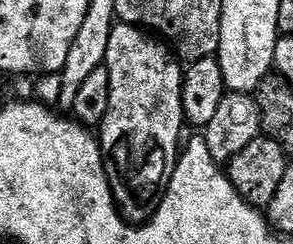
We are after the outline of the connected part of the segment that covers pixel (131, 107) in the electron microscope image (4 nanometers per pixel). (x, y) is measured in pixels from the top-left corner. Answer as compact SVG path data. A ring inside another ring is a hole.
M116 23L109 34L109 50L105 66L109 70L109 110L101 125L101 147L109 158L111 189L119 213L129 224L146 224L161 206L169 182L175 173L175 165L181 159L178 135L185 117L183 115L183 77L185 68L174 51L162 39L148 34L134 24Z

